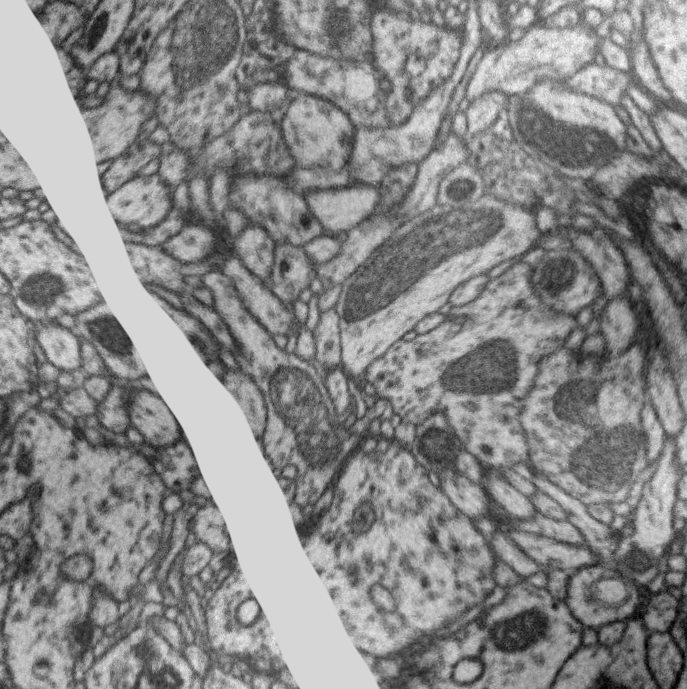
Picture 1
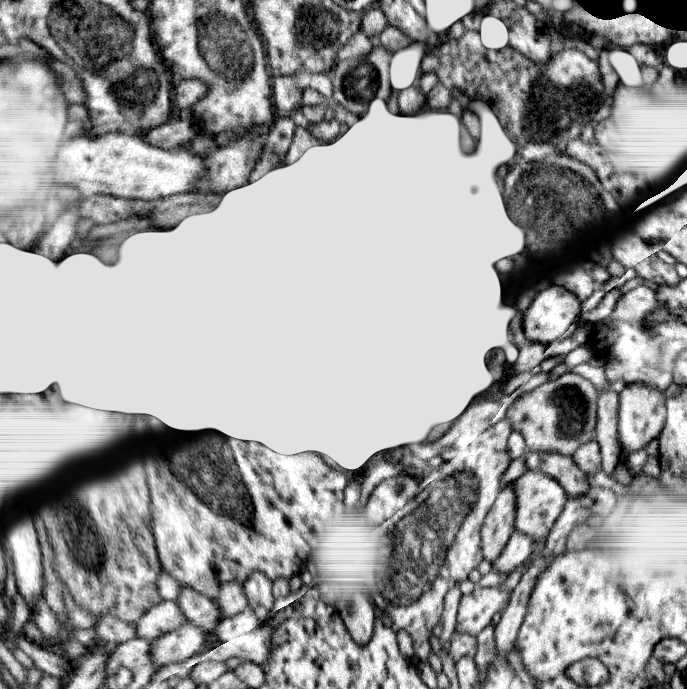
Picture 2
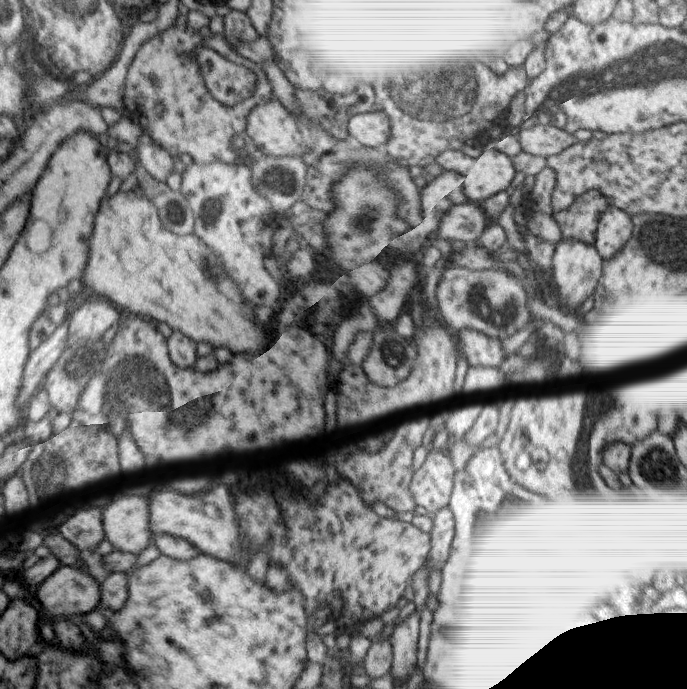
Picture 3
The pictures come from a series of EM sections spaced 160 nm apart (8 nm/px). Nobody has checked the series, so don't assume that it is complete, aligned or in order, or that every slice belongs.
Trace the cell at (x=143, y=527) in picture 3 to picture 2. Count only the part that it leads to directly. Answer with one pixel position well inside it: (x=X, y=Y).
(x=181, y=644)

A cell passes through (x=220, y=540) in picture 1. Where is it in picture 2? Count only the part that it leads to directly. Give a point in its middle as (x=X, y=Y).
(x=473, y=613)

